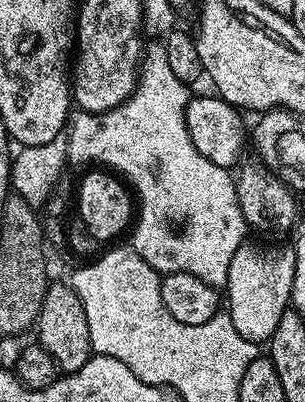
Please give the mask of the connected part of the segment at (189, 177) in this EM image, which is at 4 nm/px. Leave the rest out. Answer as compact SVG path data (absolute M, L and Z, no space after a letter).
M158 40L151 42L154 43L145 47L140 63L138 87L124 105L103 114L89 114L87 110L78 110L69 119L68 129L64 134L66 156L71 163L94 161L94 164L101 164L117 172L133 187L137 201L138 198L142 201L142 211L139 214L137 211L136 214L132 249L154 270L191 273L205 284L222 288L226 284L229 262L244 243L244 223L238 207L236 178L227 167L212 164L212 160L196 152L196 144L192 144L186 124L186 106L192 97L191 87L176 80L172 67L168 64L165 45Z

